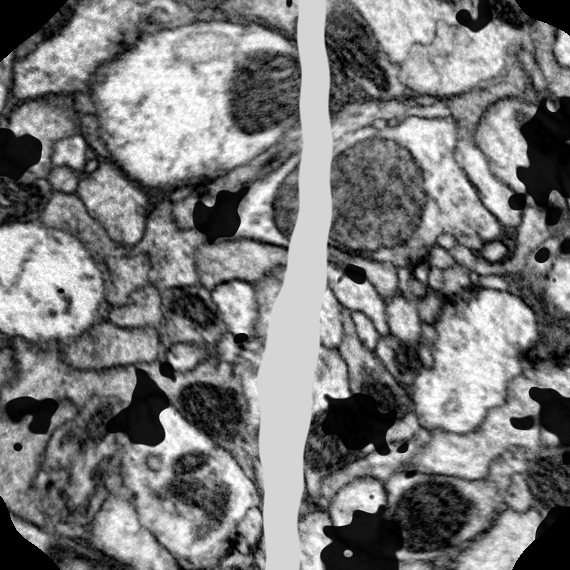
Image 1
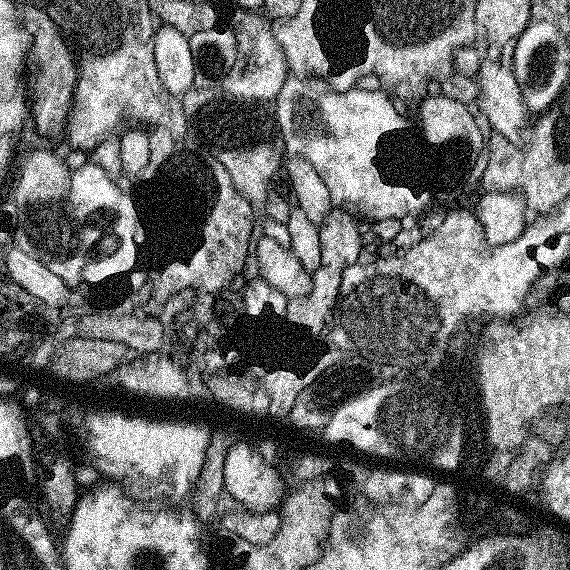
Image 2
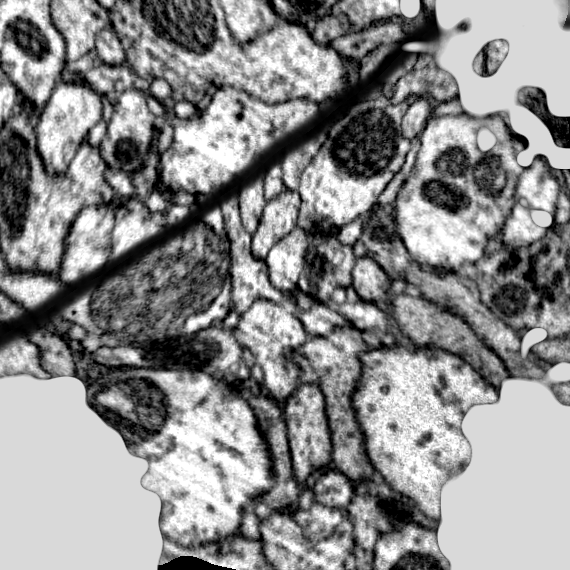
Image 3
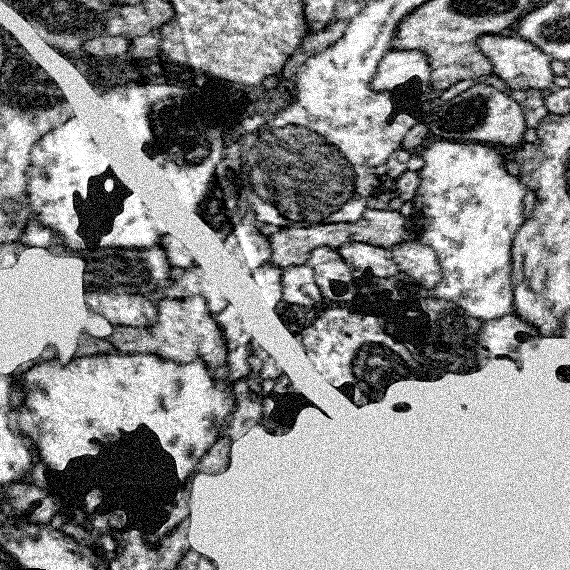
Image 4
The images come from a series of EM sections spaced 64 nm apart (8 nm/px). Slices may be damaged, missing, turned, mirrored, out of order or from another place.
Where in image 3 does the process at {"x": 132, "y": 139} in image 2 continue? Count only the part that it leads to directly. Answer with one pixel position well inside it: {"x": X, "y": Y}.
{"x": 413, "y": 122}

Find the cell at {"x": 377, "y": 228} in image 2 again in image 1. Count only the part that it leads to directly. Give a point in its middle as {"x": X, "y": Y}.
{"x": 455, "y": 279}

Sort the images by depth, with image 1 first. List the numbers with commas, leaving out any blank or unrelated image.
1, 3, 4, 2

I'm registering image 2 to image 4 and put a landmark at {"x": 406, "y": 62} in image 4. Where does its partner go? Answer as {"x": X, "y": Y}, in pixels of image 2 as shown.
{"x": 508, "y": 217}

